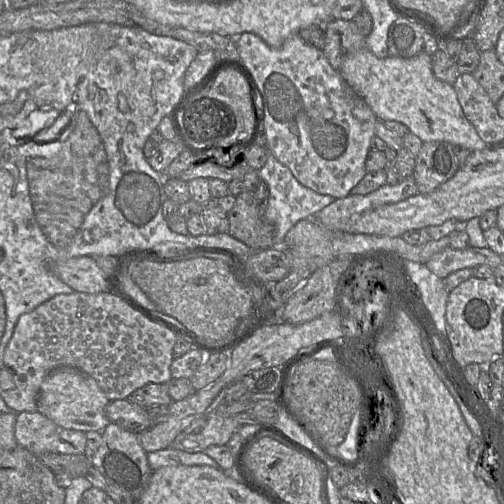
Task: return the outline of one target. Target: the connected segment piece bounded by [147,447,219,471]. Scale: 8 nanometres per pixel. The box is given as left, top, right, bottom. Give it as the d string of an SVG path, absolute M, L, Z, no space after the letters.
M172 447L149 452L147 453L147 459L153 471L164 466L179 465L207 465L213 468L219 468L217 462L204 452L189 453Z

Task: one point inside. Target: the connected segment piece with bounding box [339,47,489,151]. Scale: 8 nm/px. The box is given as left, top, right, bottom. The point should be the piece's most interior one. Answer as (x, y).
(405, 90)

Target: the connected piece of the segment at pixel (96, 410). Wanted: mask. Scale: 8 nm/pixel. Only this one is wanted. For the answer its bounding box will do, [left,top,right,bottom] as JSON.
[38,367,110,432]

